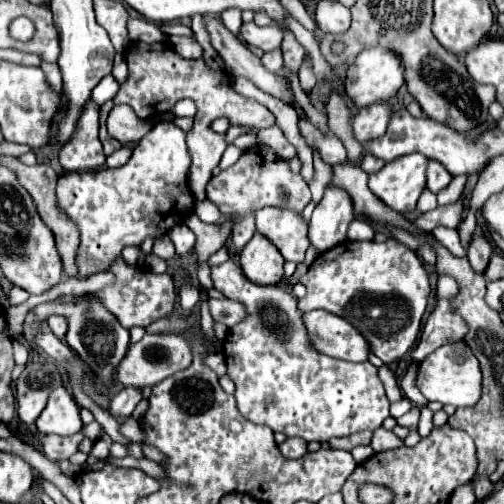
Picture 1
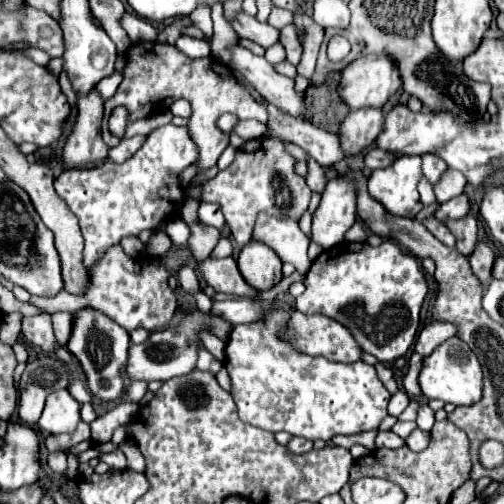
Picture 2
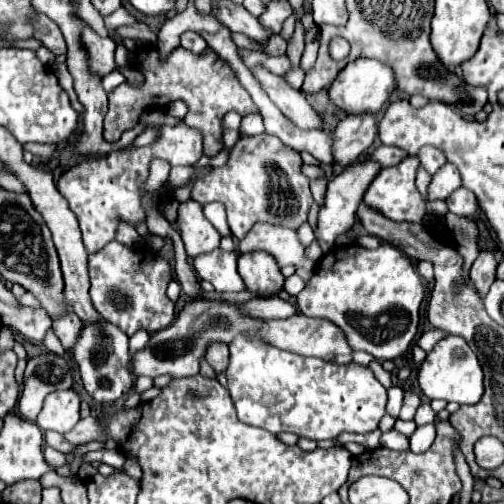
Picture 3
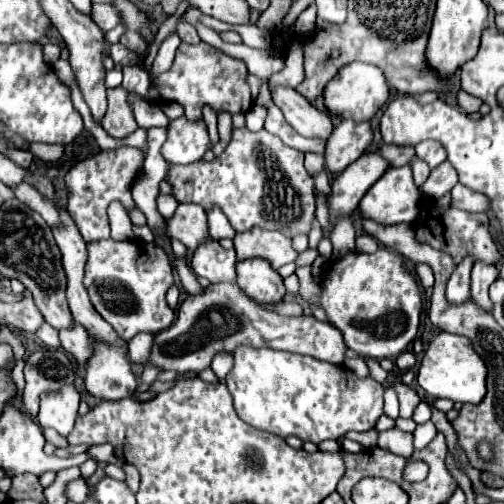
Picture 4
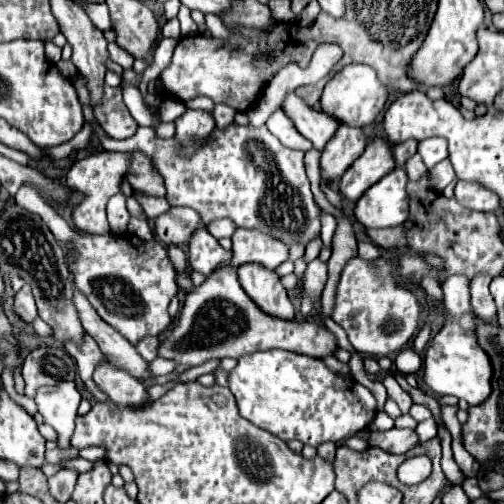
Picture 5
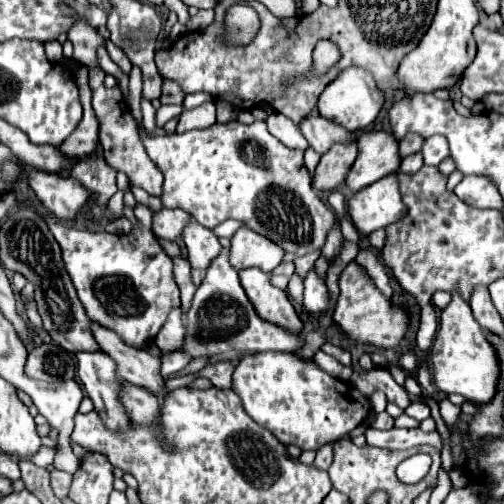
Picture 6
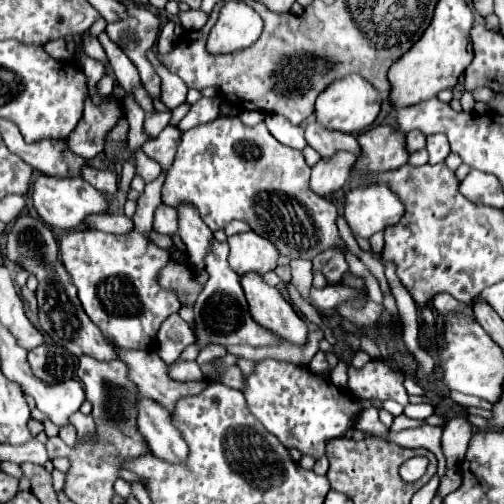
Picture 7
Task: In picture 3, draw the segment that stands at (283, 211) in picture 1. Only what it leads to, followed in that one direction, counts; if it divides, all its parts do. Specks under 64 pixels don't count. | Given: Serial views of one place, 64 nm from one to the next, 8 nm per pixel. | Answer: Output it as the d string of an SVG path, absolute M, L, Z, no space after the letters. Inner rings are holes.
M256 222L246 238L240 240L240 252L252 250L264 250L272 254L280 266L294 264L296 274L304 282L308 282L308 276L312 276L312 268L316 266L316 262L306 258L304 246L298 240L298 232L280 224Z

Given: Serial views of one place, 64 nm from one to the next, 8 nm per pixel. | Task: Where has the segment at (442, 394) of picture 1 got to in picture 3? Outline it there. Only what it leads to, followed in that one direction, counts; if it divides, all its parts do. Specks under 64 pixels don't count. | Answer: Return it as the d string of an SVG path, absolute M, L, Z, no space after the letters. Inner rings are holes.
M446 336L444 340L440 340L440 344L436 344L436 348L426 354L426 360L422 362L416 380L422 394L430 400L440 398L456 404L476 404L484 392L480 362L466 344L466 340L460 336Z

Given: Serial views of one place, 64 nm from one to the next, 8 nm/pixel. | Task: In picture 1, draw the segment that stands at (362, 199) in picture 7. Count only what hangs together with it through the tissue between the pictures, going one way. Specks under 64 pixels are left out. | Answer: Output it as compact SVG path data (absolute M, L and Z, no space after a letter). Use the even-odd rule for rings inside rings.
M420 154L400 156L370 176L370 190L396 212L414 212L426 188L428 158Z

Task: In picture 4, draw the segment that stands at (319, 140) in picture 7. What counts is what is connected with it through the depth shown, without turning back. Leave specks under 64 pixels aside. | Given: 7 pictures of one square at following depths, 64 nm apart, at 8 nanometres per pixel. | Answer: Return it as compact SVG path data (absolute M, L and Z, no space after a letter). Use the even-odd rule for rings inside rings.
M274 86L272 88L272 100L282 110L284 118L296 132L304 136L324 136L328 138L334 124L332 118L318 108L314 108L302 94L298 94L294 88L286 86Z

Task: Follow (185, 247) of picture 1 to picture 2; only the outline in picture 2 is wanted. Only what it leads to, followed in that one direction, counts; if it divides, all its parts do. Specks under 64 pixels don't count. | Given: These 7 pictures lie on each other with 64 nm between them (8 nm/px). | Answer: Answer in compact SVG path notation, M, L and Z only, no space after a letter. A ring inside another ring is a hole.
M176 218L166 224L166 234L174 240L176 246L186 246L188 238L190 238L190 228L182 218Z

